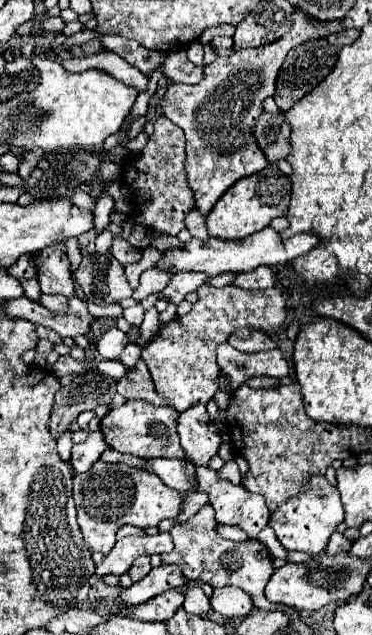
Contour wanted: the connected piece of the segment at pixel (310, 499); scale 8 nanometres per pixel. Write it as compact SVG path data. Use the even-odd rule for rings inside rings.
M315 475L309 483L309 487L301 493L291 497L287 503L283 503L269 519L269 527L275 531L279 543L287 551L303 551L309 555L319 555L327 549L329 537L337 529L337 525L343 521L343 507L339 501L337 487L329 485L325 477Z

